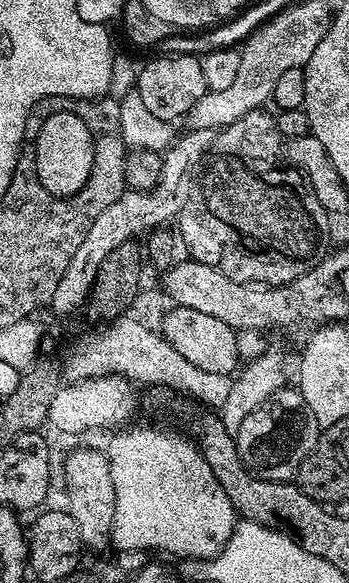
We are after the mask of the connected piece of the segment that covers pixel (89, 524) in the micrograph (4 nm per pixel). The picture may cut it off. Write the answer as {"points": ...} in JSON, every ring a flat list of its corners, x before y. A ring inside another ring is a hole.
{"points":[[74,450,66,458,66,494,70,497,70,515,78,521,83,547,102,550,112,542,116,488,110,460,98,450]]}

